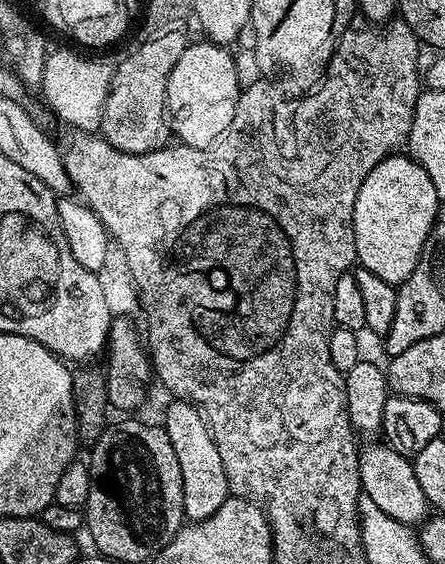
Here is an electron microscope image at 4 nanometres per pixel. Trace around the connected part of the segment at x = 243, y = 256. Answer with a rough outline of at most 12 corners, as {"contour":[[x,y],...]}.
{"contour":[[347,28],[282,144],[78,130],[153,375],[231,496],[349,545],[332,293],[409,141],[420,41]]}

